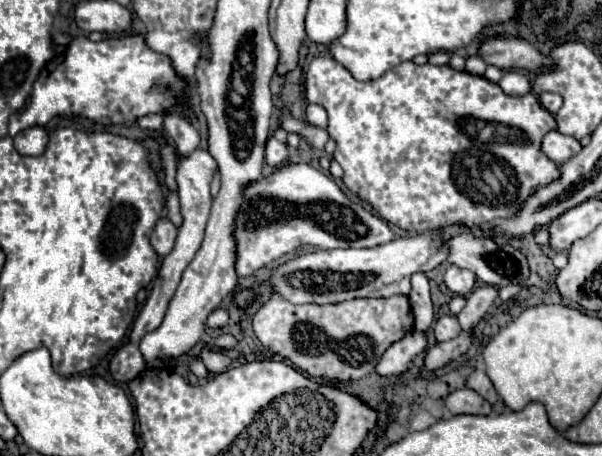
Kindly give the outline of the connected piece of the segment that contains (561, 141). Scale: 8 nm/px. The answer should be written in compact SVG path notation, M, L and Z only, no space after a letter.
M557 130L547 132L545 138L541 140L541 152L557 164L569 160L573 154L577 154L577 150L581 150L579 140L575 140L573 136L565 136Z

